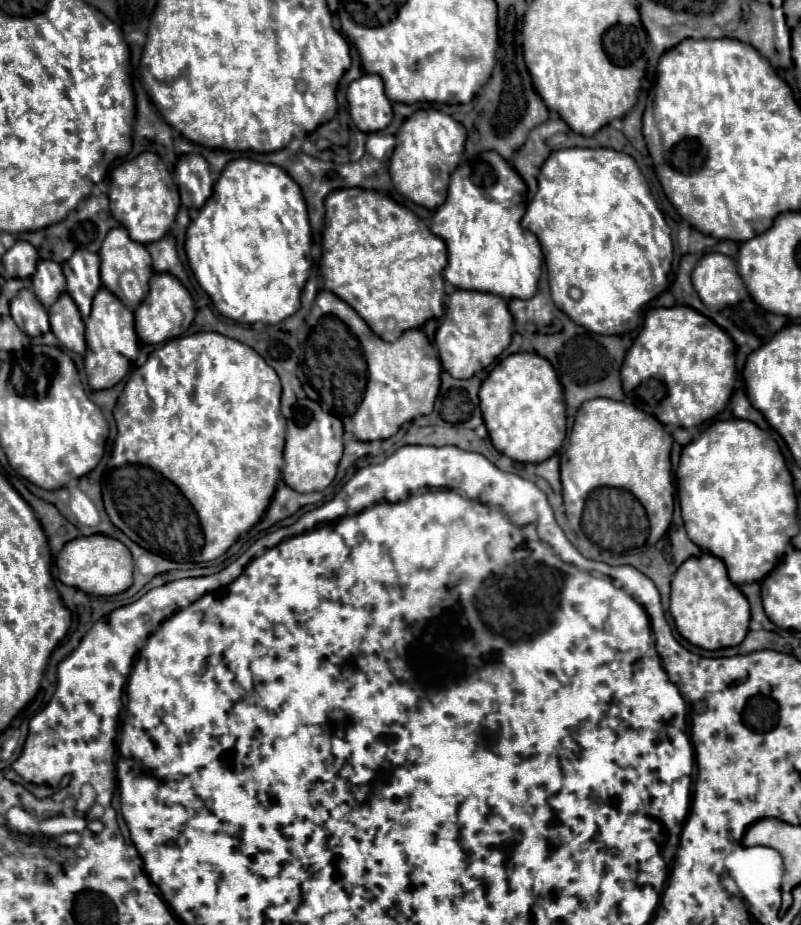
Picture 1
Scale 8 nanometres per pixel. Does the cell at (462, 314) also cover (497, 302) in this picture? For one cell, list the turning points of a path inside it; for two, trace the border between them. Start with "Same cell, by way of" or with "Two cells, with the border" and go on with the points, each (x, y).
Same cell, by way of (477, 310)

